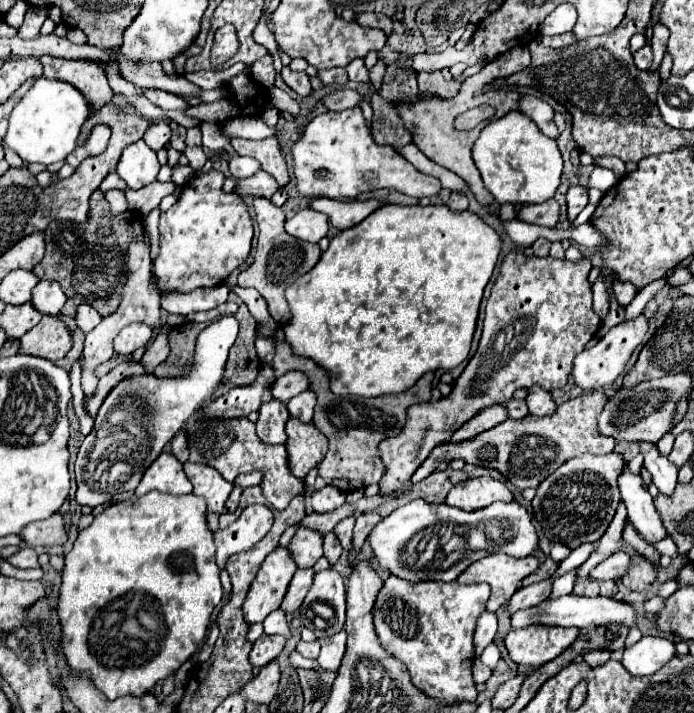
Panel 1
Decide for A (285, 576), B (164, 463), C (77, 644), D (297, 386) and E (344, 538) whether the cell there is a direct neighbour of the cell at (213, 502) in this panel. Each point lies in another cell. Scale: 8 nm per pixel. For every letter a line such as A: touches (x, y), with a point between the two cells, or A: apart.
A: apart
B: touches (187, 477)
C: touches (201, 497)
D: apart
E: apart

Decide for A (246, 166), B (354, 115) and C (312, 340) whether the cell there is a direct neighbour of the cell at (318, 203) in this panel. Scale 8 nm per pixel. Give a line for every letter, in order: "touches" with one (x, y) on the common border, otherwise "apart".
A: apart
B: touches (333, 198)
C: touches (361, 220)

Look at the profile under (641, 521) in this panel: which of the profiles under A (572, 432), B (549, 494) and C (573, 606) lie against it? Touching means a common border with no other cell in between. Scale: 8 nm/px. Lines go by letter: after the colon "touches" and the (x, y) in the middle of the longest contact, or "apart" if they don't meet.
A: apart
B: touches (617, 482)
C: apart

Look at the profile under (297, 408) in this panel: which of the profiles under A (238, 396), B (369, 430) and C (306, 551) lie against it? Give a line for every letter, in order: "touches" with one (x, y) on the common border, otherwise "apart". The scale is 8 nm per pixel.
A: apart
B: touches (315, 404)
C: apart

